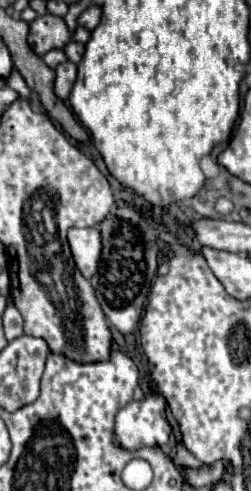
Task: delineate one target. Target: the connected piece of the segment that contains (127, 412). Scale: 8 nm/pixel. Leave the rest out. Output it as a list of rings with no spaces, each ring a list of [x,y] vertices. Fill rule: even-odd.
[[[132,400],[116,416],[116,442],[126,450],[140,446],[166,446],[172,428],[166,418],[142,414],[142,404]]]

